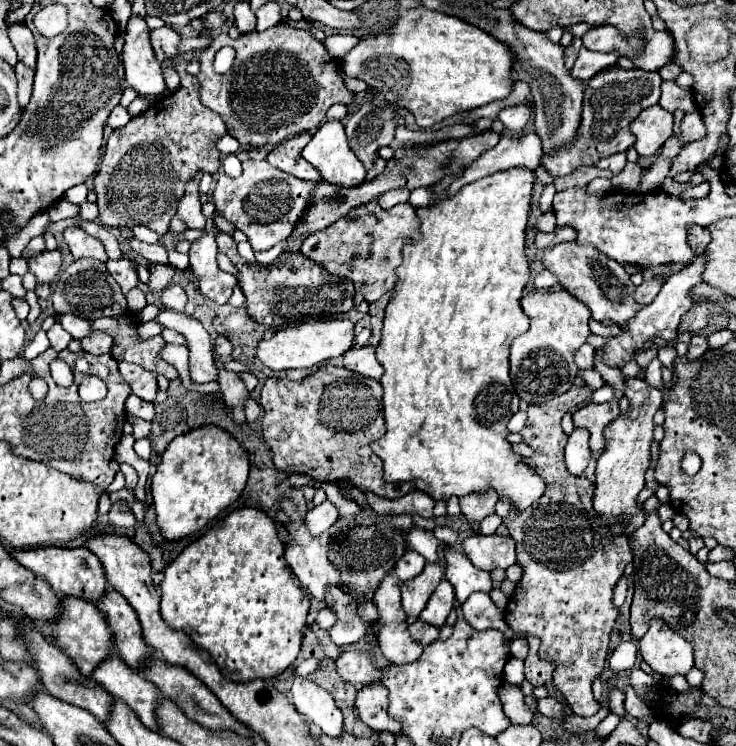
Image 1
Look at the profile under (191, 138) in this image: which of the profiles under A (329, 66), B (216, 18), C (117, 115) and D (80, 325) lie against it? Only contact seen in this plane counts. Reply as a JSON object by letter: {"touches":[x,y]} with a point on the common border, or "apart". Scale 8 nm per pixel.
{"A":{"touches":[208,107]},"B":"apart","C":{"touches":[124,125]},"D":"apart"}

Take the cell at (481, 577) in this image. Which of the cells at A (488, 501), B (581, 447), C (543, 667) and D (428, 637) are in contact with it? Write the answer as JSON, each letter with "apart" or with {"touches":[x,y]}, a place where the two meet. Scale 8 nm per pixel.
{"A":"apart","B":"apart","C":"apart","D":"apart"}

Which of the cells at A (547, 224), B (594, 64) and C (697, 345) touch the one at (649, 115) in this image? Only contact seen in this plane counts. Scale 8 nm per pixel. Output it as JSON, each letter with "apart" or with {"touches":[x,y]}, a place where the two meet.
{"A":"apart","B":"apart","C":"apart"}

